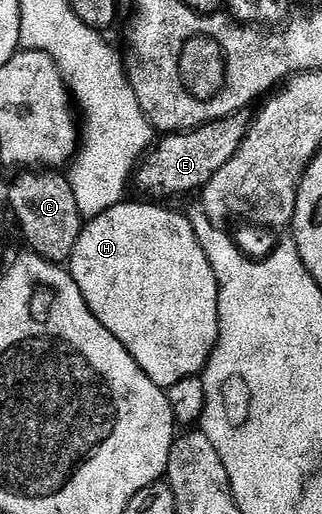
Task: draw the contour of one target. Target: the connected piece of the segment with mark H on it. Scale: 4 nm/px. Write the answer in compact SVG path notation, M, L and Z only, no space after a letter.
M154 201L130 202L117 203L112 209L100 213L83 226L80 237L76 241L76 249L69 255L68 270L73 275L76 285L80 285L82 295L86 298L86 304L94 310L99 321L129 349L131 357L135 359L140 365L140 369L155 385L169 389L177 382L192 375L201 376L206 369L206 362L210 360L210 354L214 352L214 346L218 344L218 282L216 281L216 273L194 232L194 225L185 214L169 211L166 208L169 206L159 205Z

